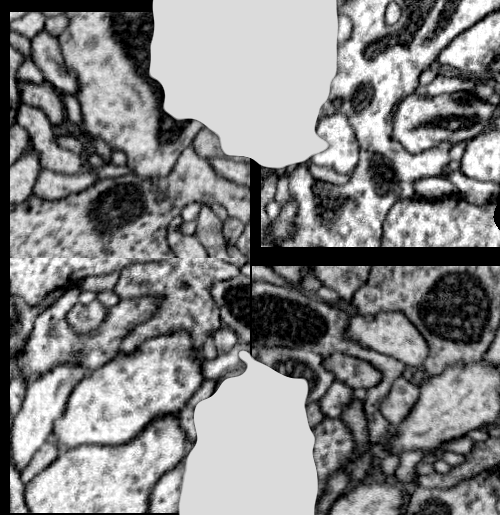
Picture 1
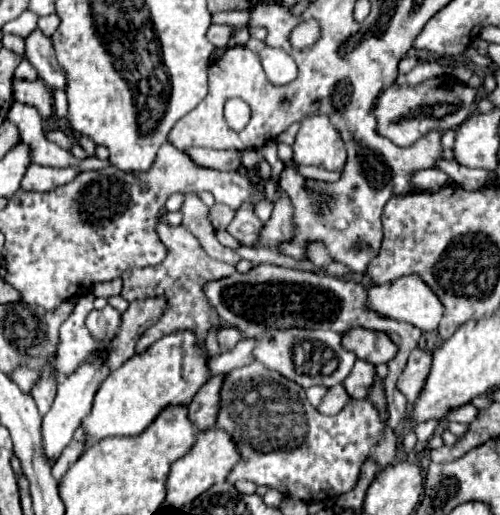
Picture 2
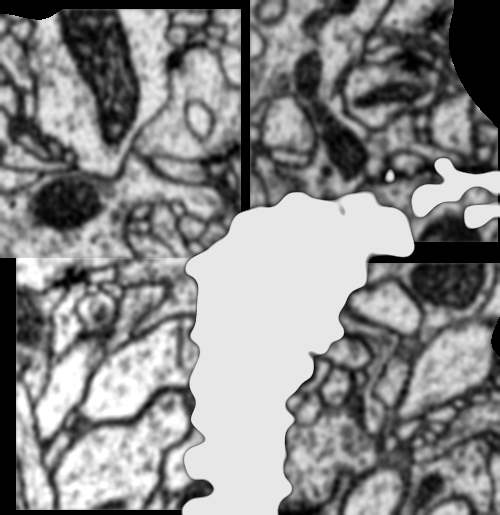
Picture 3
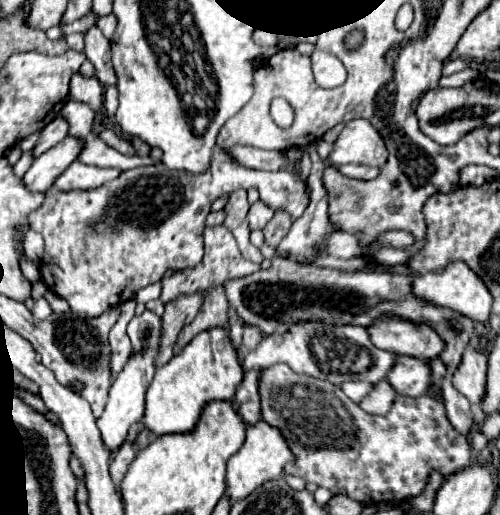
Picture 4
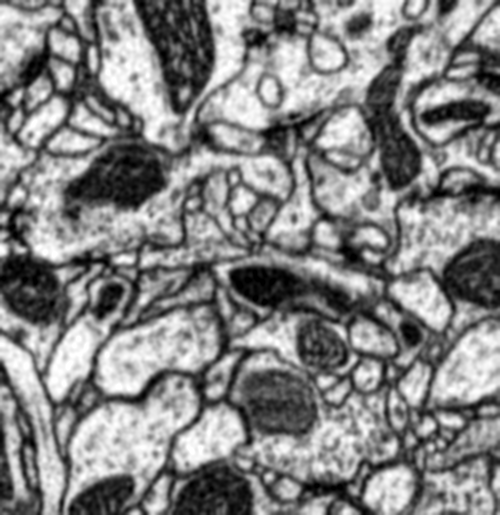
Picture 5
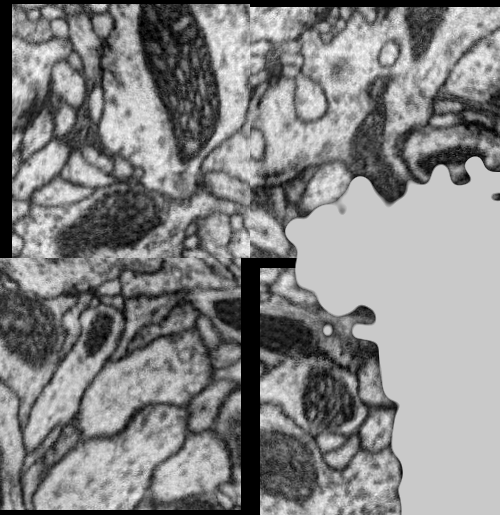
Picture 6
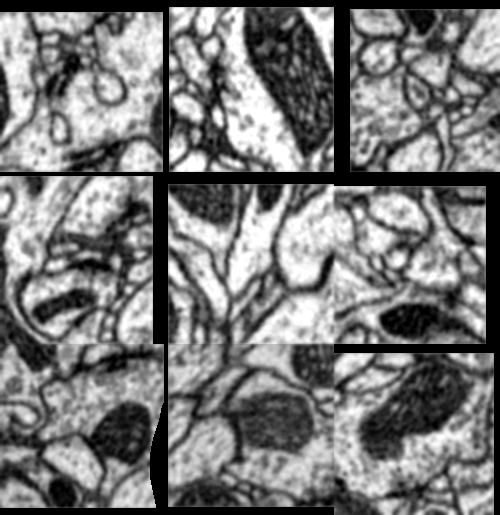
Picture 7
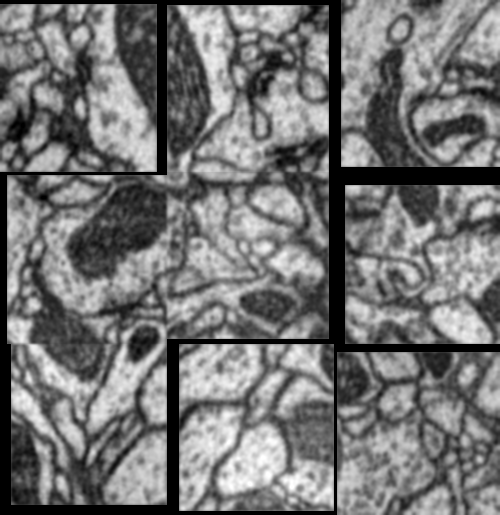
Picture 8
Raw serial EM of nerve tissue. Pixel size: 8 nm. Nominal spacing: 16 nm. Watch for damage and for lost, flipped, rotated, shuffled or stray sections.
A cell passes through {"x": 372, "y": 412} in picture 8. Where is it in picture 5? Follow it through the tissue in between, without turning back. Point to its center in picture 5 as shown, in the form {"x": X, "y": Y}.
{"x": 336, "y": 396}

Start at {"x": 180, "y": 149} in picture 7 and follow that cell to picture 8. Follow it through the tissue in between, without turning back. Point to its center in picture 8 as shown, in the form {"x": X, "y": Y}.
{"x": 37, "y": 137}

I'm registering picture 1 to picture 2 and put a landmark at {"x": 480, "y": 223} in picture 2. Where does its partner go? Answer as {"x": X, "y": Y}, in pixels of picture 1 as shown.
{"x": 480, "y": 241}

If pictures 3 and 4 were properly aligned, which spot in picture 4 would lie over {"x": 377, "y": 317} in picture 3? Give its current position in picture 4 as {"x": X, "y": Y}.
{"x": 446, "y": 303}

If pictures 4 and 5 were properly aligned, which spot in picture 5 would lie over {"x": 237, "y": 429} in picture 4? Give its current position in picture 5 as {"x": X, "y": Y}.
{"x": 191, "y": 407}

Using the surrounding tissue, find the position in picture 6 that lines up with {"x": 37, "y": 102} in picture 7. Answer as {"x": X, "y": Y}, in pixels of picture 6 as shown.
{"x": 247, "y": 109}

